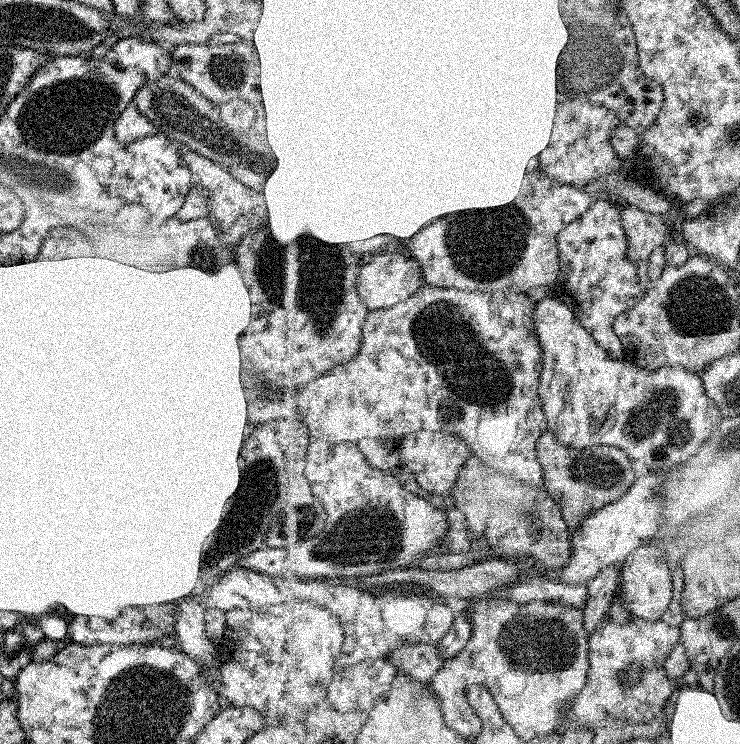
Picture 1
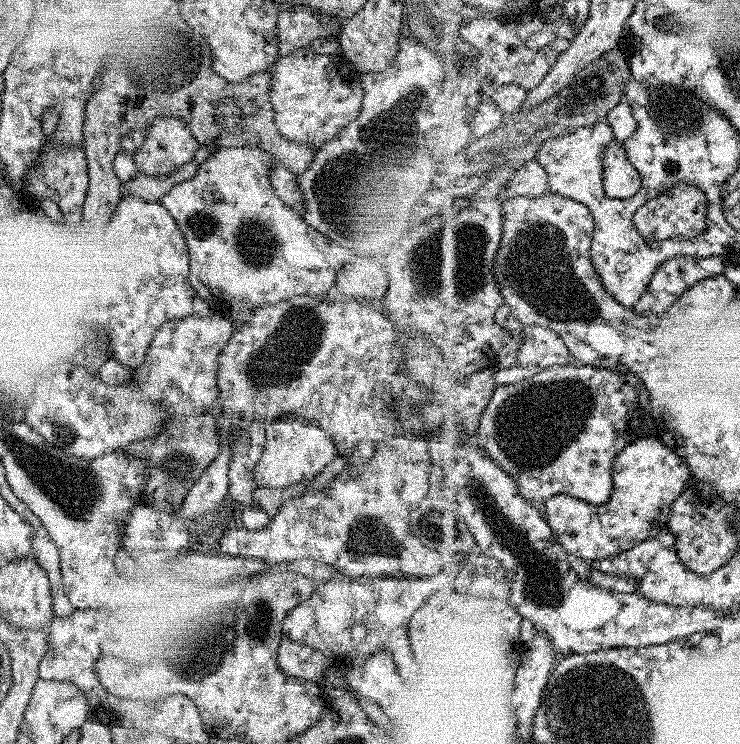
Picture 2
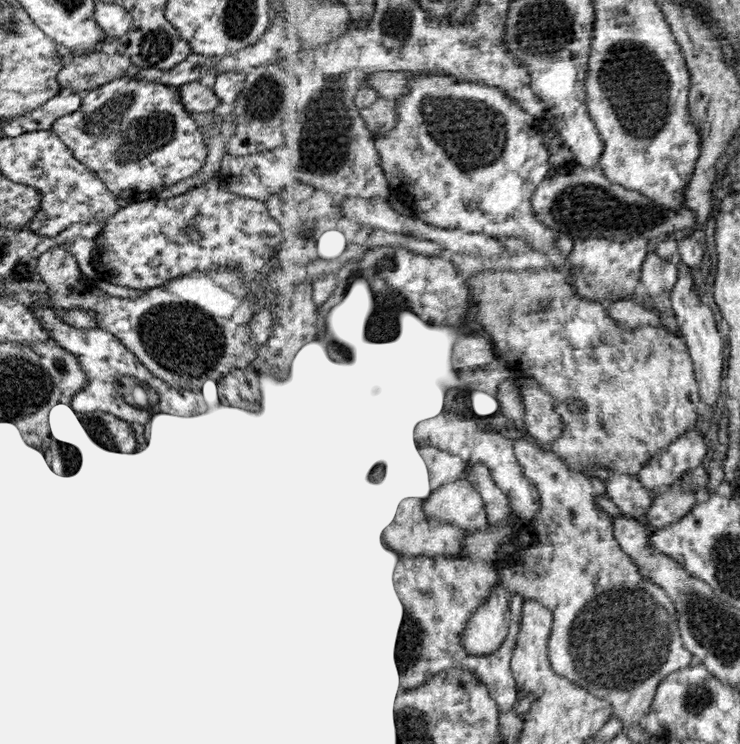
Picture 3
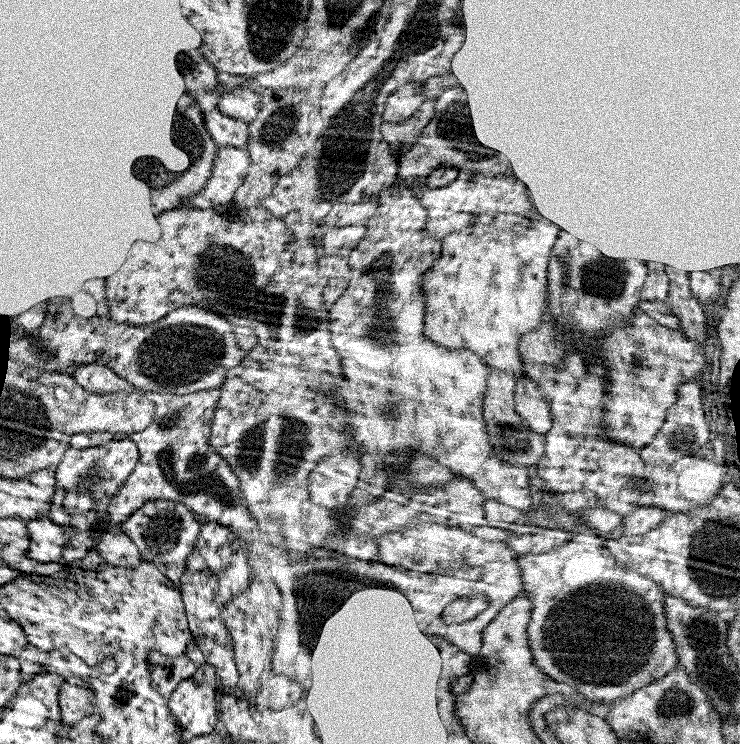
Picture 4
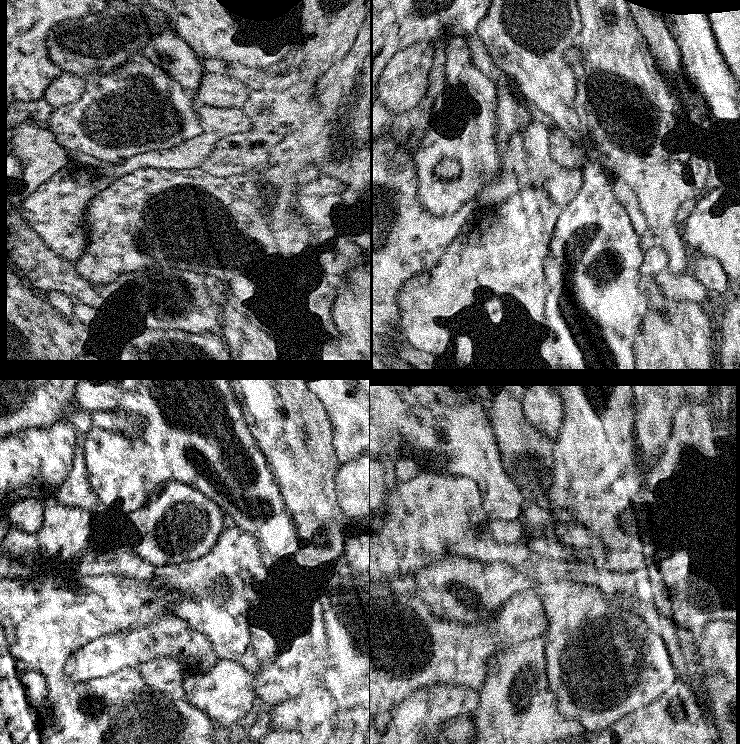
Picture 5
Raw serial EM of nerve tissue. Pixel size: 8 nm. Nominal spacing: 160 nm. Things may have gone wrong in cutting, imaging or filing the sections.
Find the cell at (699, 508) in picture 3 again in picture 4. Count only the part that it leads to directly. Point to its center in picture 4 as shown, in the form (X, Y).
(724, 557)

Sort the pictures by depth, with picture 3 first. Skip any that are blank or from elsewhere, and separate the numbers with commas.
3, 4, 5, 2, 1

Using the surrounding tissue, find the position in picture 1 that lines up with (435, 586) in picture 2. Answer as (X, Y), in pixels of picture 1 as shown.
(304, 586)

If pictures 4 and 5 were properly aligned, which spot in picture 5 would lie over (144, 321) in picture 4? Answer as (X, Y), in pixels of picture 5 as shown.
(108, 255)

